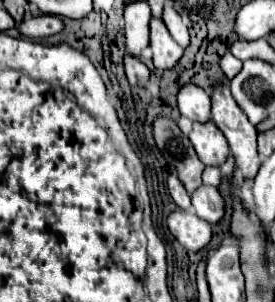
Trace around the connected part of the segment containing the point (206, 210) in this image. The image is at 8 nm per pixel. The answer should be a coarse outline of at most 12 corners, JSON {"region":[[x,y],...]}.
{"region":[[213,186],[191,194],[195,214],[213,226],[225,216],[225,200]]}

